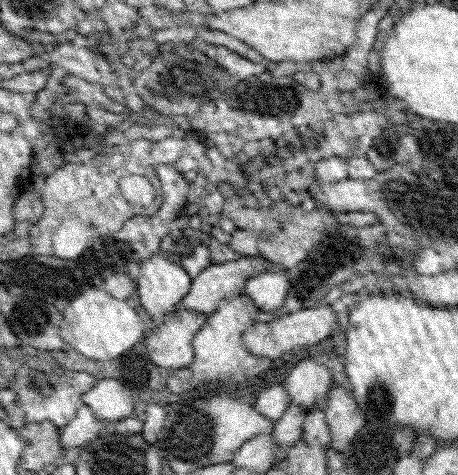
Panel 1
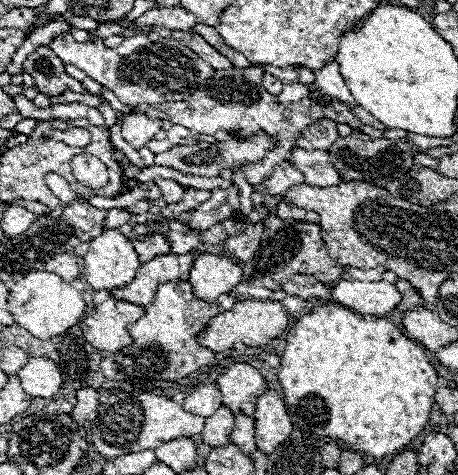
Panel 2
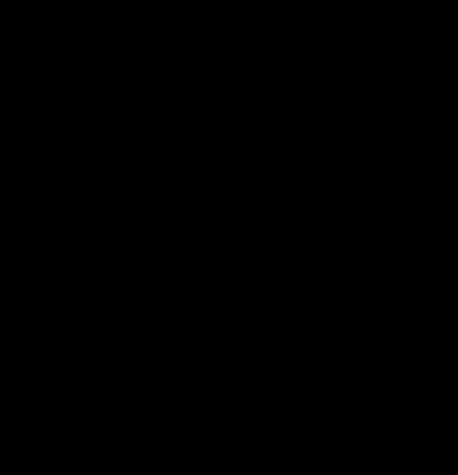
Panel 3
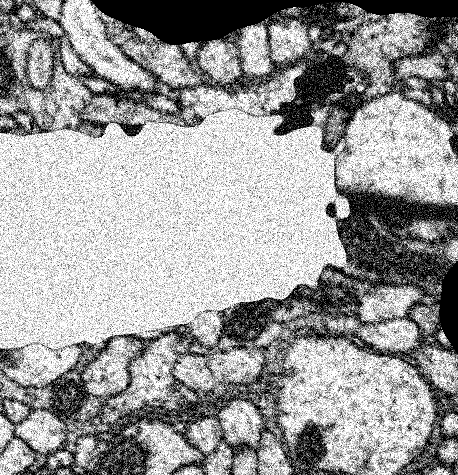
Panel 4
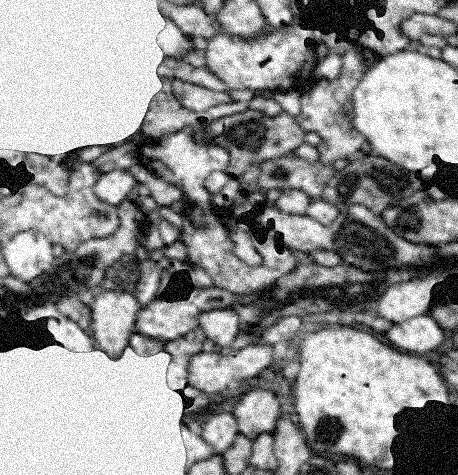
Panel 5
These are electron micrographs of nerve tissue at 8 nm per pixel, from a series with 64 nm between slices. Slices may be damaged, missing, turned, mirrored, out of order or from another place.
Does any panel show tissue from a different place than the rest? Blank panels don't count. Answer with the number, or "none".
none

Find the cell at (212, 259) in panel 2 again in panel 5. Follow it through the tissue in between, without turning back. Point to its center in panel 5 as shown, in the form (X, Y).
(221, 326)

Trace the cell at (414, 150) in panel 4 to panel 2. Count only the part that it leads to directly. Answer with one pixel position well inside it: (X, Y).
(395, 64)

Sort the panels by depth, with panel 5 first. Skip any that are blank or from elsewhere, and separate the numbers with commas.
5, 4, 1, 2

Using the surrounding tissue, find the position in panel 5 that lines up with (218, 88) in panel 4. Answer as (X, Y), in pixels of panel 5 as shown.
(236, 36)

